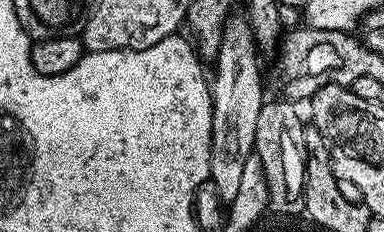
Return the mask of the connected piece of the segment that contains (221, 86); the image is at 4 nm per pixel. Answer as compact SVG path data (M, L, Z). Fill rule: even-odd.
M236 17L228 20L221 48L215 60L217 72L211 75L211 154L209 156L209 179L211 187L217 190L217 195L225 205L233 202L235 193L239 193L239 184L243 177L243 165L254 154L255 124L259 121L259 109L263 102L261 96L261 67L257 64L259 48L253 31L249 28L248 18Z

